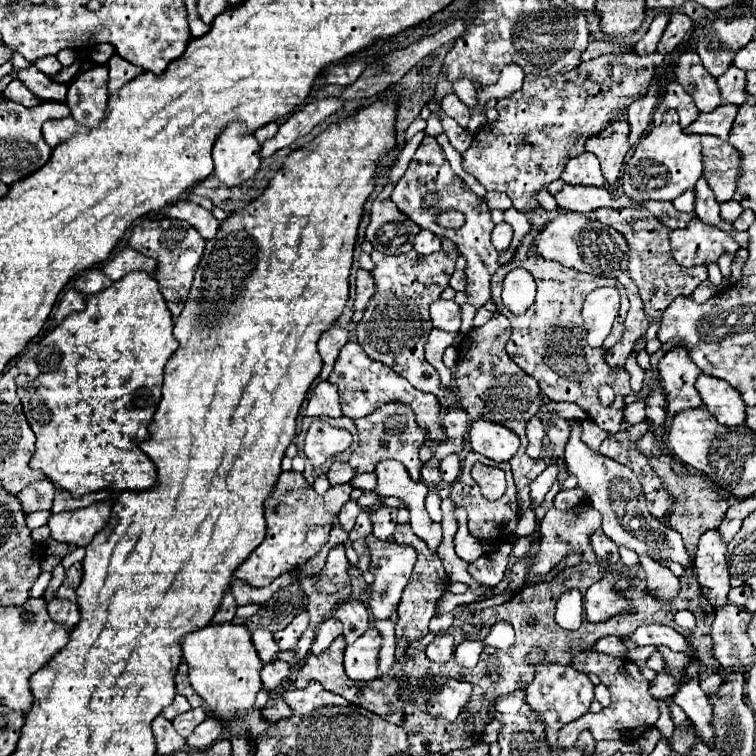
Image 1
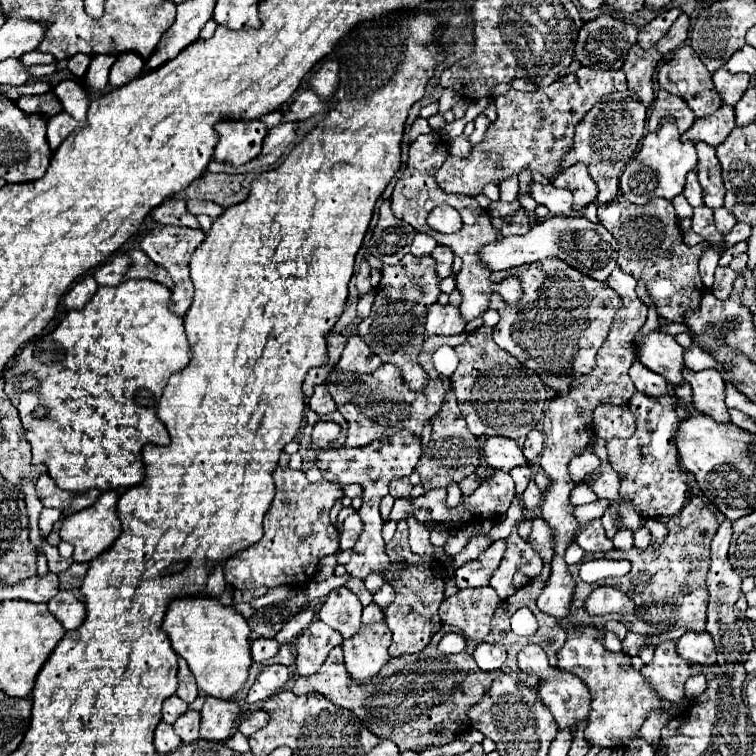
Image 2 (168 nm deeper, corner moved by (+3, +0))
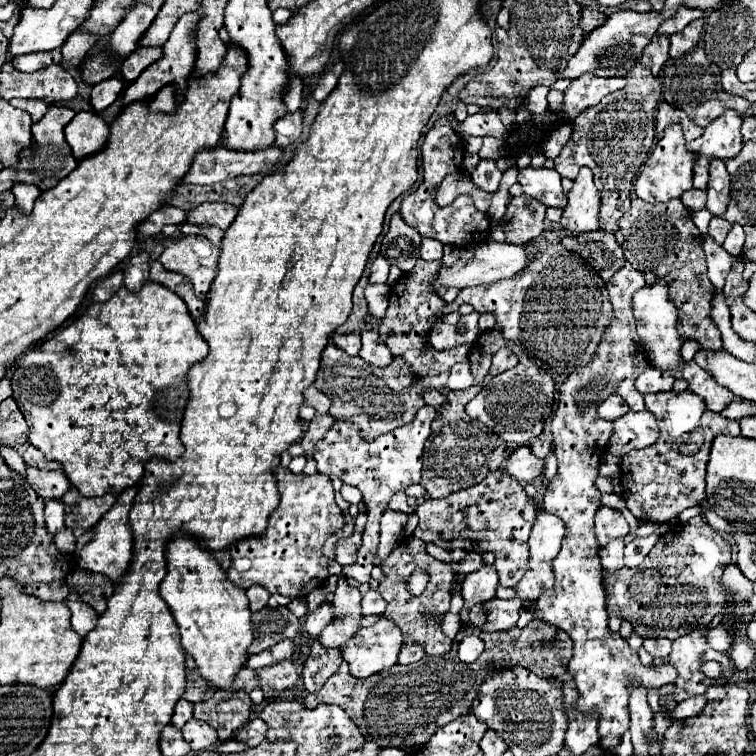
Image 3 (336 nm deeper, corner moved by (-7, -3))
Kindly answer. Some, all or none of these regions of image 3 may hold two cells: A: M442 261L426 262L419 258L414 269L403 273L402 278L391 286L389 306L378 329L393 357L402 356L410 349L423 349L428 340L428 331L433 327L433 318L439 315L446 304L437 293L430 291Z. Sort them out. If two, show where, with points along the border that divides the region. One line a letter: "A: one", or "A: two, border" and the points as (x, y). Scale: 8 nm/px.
A: one

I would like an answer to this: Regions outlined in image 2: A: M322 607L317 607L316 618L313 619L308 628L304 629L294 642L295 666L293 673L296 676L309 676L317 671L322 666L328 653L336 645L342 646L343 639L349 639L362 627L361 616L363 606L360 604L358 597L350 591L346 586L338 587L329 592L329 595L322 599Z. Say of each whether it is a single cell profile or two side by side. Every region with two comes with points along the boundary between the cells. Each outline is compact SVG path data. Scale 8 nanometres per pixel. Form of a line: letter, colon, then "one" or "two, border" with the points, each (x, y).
A: two, border (316, 618), (337, 630), (343, 638)

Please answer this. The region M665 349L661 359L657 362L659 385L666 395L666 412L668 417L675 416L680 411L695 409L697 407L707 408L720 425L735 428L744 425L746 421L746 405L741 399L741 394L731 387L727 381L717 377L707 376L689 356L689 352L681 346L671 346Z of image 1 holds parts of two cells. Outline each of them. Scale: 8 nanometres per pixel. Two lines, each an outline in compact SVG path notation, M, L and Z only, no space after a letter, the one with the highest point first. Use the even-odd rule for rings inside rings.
M680 344L669 349L671 351L665 349L657 362L657 370L659 385L666 395L666 412L670 418L680 411L704 408L704 405L695 389L699 367Z
M700 372L695 381L695 389L707 408L720 425L735 428L746 421L746 405L741 394L727 381L707 376Z

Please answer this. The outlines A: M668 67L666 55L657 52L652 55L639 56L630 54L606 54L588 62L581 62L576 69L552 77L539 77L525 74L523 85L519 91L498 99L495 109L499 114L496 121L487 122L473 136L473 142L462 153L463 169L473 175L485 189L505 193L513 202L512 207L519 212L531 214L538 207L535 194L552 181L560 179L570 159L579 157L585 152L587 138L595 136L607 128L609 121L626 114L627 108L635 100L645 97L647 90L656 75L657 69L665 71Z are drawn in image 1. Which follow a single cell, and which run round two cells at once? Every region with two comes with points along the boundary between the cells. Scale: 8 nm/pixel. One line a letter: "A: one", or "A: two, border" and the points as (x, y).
A: one

